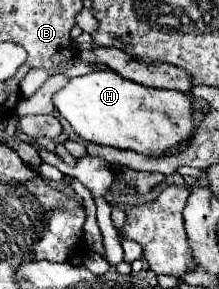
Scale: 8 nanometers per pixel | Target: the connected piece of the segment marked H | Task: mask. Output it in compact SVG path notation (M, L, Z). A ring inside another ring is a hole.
M97 69L73 77L67 87L53 97L53 103L83 141L115 149L131 149L147 157L161 157L173 149L181 149L195 127L191 97L187 93L145 87L123 79L111 69Z

